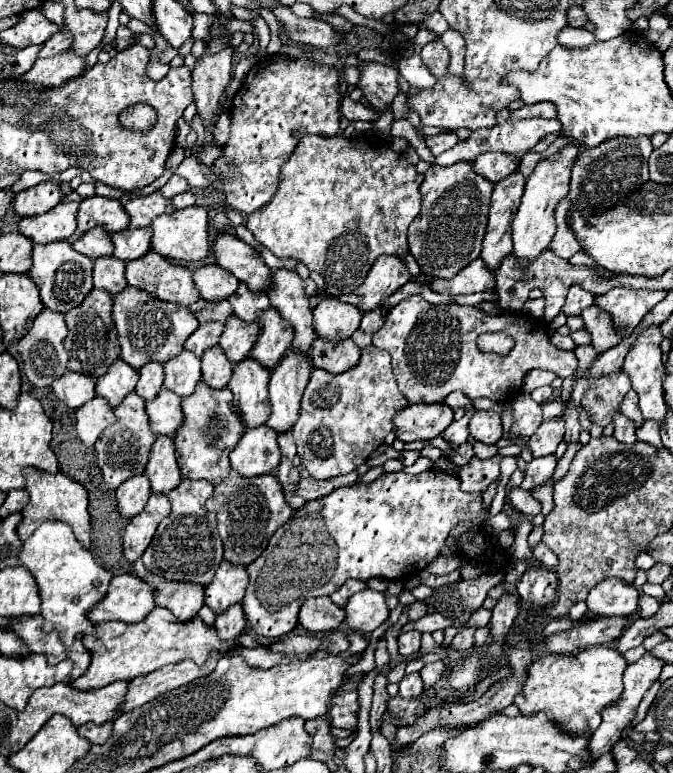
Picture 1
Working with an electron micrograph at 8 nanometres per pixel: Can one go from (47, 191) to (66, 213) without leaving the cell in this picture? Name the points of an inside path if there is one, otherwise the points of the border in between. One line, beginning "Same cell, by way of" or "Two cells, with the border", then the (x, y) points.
Two cells, with the border (22, 218), (34, 217), (38, 214), (45, 214), (46, 212), (49, 212), (52, 208), (54, 208), (54, 206), (57, 206), (59, 203), (61, 203)

